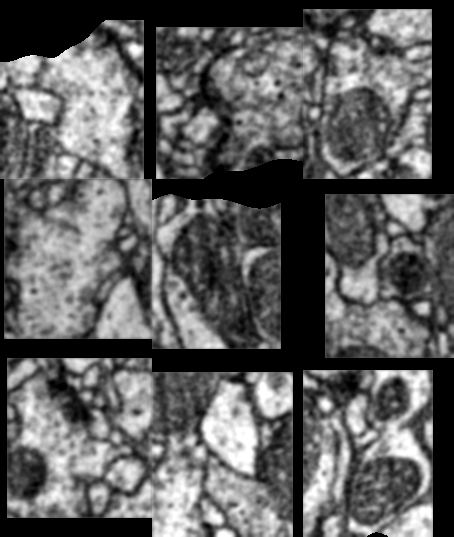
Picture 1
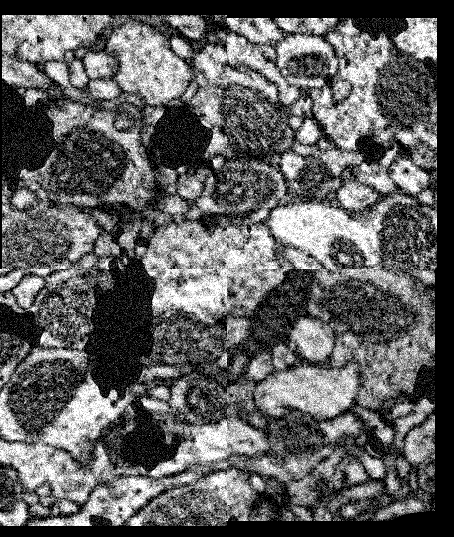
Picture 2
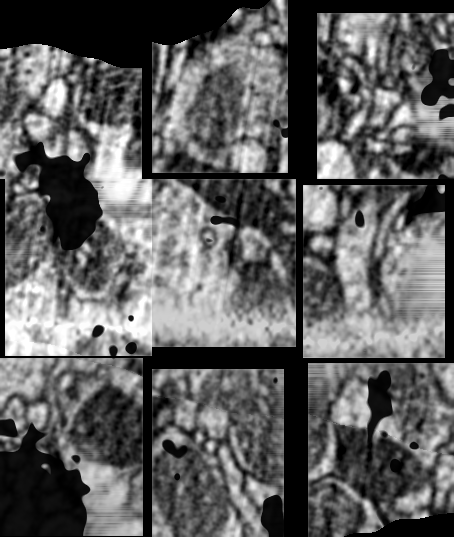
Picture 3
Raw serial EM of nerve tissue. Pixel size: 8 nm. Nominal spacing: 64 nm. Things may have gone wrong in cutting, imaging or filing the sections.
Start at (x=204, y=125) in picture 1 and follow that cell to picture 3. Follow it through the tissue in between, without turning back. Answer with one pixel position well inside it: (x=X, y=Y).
(x=55, y=99)

